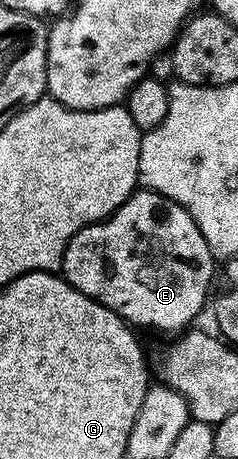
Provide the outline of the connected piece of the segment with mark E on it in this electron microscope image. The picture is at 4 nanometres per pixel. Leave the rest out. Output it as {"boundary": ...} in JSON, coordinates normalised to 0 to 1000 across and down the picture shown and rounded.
{"boundary":[[[592,407],[466,471],[349,495],[307,514],[273,540],[252,593],[311,630],[391,649],[471,682],[500,684],[508,697],[546,710],[580,719],[664,717],[676,725],[744,730],[824,702],[811,697],[840,686],[861,654],[866,664],[882,654],[895,575],[895,545],[870,521],[853,521],[836,495],[819,495],[819,477],[803,477],[803,468],[752,451],[752,442]]]}

